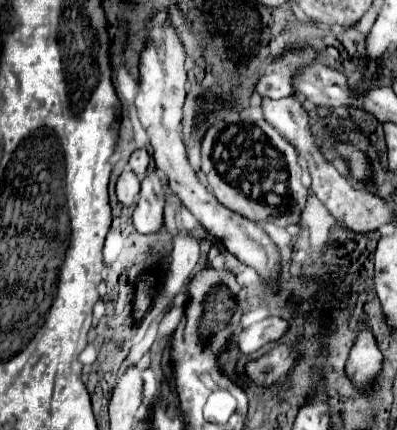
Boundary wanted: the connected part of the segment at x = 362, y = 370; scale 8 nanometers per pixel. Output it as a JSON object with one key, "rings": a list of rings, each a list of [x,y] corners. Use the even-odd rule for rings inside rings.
{"rings":[[[363,329],[349,353],[347,373],[359,389],[369,389],[371,381],[381,369],[381,351],[373,339],[373,333]]]}

